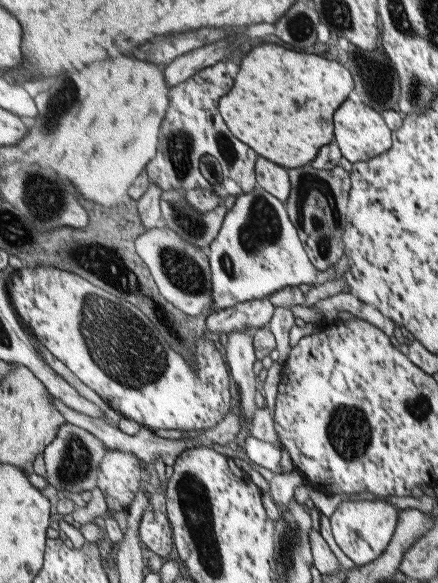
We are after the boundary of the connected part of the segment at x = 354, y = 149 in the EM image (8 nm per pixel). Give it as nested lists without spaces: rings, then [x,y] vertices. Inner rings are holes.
[[[346,100],[340,106],[340,114],[336,114],[336,144],[342,150],[343,158],[350,163],[368,161],[376,156],[388,153],[393,145],[394,134],[390,127],[384,124],[381,112],[376,112],[362,102]]]

